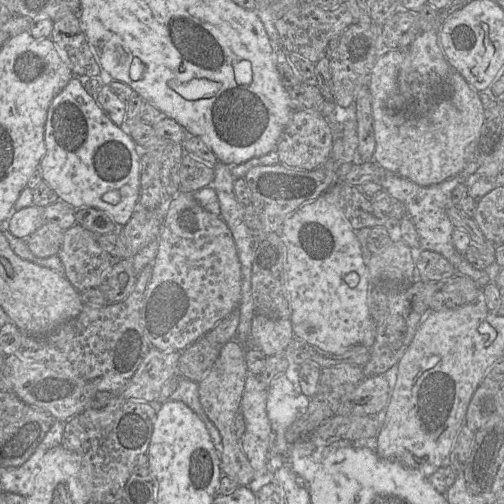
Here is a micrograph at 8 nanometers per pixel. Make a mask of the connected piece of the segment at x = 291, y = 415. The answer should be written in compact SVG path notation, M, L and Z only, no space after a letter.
M277 374L268 388L266 411L272 432L285 431L309 405L310 398L300 392L286 377Z

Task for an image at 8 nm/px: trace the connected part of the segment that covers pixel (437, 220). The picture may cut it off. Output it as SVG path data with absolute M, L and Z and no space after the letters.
M386 173L385 176L383 178L380 178L378 181L370 181L370 182L376 182L380 184L383 187L383 190L385 190L391 197L401 201L406 206L408 216L413 221L416 231L418 233L419 248L421 250L430 250L441 254L454 266L457 274L461 274L471 278L477 285L483 288L484 286L486 286L491 282L490 278L486 272L472 267L472 265L465 259L464 255L456 250L452 240L452 233L454 231L454 226L447 215L447 209L452 204L452 199L451 199L452 191L459 184L461 183L469 184L472 180L473 179L466 179L461 174L459 174L439 184L434 184L431 186L424 187L399 175L395 175L393 173Z

